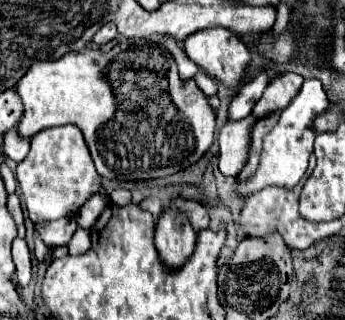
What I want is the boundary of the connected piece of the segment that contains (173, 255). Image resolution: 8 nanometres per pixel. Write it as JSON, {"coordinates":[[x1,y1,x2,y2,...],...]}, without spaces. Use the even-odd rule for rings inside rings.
{"coordinates":[[167,209,155,229,155,249,167,269,179,269,193,255,197,233,177,209]]}

